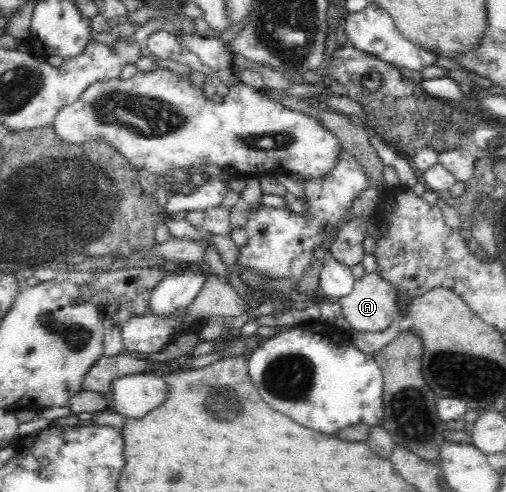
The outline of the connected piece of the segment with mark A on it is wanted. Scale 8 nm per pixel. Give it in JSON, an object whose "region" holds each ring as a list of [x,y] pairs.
{"region":[[[376,274],[356,280],[353,290],[340,298],[342,316],[355,332],[376,333],[389,329],[396,315],[397,289]]]}

